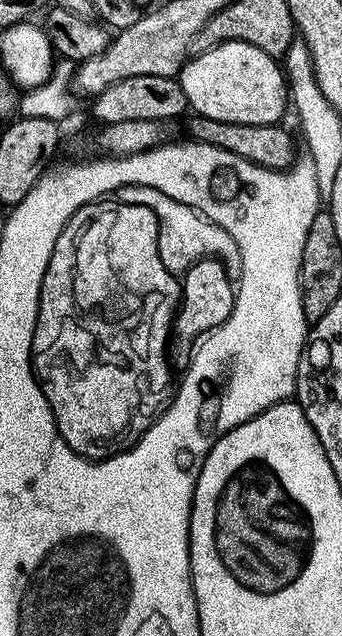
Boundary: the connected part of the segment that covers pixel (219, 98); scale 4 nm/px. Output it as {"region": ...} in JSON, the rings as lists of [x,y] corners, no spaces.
{"region":[[[221,42],[219,46],[211,46],[206,52],[189,57],[178,75],[182,92],[186,92],[189,107],[196,114],[206,116],[210,120],[222,120],[234,124],[254,124],[270,126],[281,121],[284,109],[290,106],[290,91],[285,71],[277,59],[262,48],[245,42]]]}

